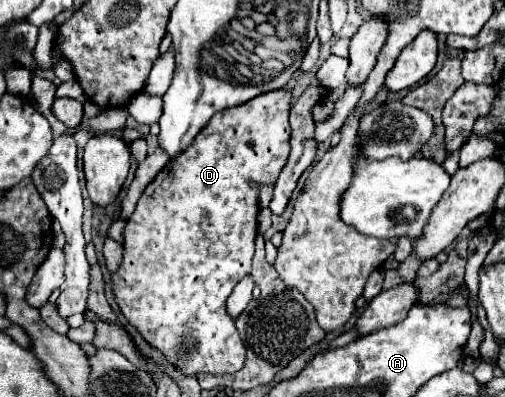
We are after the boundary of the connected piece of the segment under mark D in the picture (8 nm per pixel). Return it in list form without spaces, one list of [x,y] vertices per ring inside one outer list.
[[[277,89],[277,91],[269,91],[269,93],[261,93],[261,95],[253,97],[249,103],[243,103],[243,105],[237,105],[233,109],[227,109],[227,111],[213,115],[213,119],[205,125],[205,129],[199,131],[193,145],[189,149],[185,149],[183,153],[179,153],[175,159],[171,159],[165,165],[165,169],[161,173],[157,173],[157,177],[147,185],[147,189],[143,191],[133,215],[129,217],[129,221],[125,225],[123,261],[121,261],[119,269],[111,275],[111,289],[113,289],[113,295],[115,295],[115,303],[119,305],[125,319],[139,329],[141,337],[151,347],[161,351],[165,355],[165,359],[171,365],[175,365],[187,377],[197,377],[201,373],[211,373],[211,375],[237,373],[245,363],[245,345],[241,343],[241,337],[237,335],[235,321],[229,319],[229,315],[227,315],[225,301],[227,301],[229,293],[233,291],[233,287],[251,271],[251,259],[253,259],[253,253],[255,253],[255,237],[257,237],[259,189],[263,185],[277,181],[277,177],[279,177],[279,173],[281,173],[281,169],[283,169],[283,165],[289,157],[289,151],[291,151],[291,147],[289,147],[289,139],[291,139],[289,101],[291,101],[291,93],[287,89]]]

